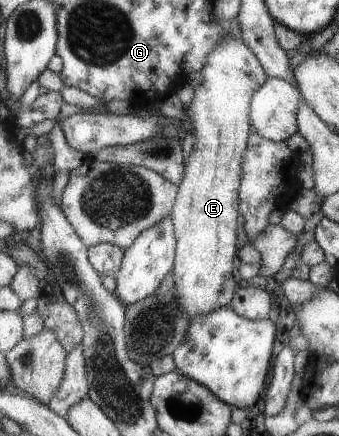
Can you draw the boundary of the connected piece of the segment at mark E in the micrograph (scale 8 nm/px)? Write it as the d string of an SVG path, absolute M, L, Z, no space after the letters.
M227 31L221 42L209 54L209 61L203 67L202 82L194 87L194 99L189 107L184 108L193 121L196 137L192 152L187 158L186 175L179 185L177 201L172 217L177 233L177 254L173 272L177 283L177 300L185 312L185 318L191 323L214 310L230 307L237 294L238 281L234 275L238 249L238 225L240 225L239 205L240 187L244 173L243 163L249 145L249 137L254 132L250 125L250 108L254 94L268 81L267 71L261 59L242 41L240 35L228 37Z

